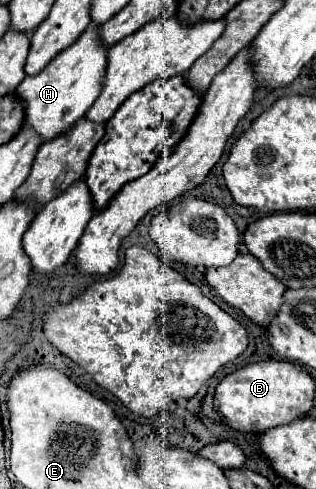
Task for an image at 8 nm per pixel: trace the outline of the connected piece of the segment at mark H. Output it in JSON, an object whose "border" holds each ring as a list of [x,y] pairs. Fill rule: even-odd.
{"border":[[[90,23],[90,27],[78,37],[74,45],[62,51],[36,77],[24,77],[24,81],[16,87],[18,99],[24,101],[24,125],[32,127],[42,141],[66,135],[100,95],[108,49],[100,45],[96,31],[98,25]]]}

